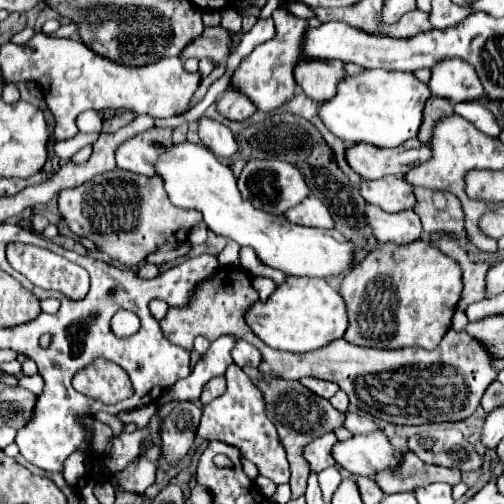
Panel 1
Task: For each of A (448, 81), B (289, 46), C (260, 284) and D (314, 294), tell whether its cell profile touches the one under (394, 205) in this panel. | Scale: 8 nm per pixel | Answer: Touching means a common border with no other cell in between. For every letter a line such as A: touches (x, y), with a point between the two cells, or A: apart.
A: apart
B: apart
C: apart
D: apart

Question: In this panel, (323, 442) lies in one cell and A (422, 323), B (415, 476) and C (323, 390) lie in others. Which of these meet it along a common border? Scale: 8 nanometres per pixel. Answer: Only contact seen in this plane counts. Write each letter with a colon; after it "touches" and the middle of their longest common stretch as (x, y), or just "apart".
A: apart
B: apart
C: apart

